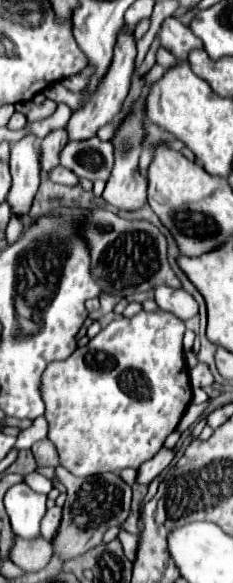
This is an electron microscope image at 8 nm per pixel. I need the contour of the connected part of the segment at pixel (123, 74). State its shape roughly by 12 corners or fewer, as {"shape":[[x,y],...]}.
{"shape":[[118,31],[110,71],[66,125],[70,141],[96,137],[130,89],[136,39]]}

